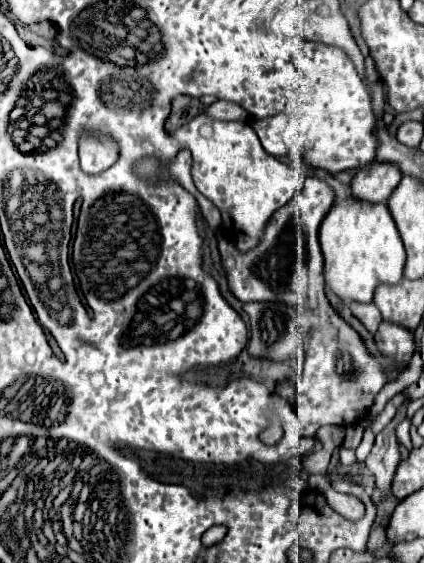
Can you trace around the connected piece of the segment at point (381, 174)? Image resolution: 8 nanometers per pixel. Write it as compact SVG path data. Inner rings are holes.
M371 164L353 176L351 196L365 202L385 202L397 188L401 176L401 170L393 164Z

